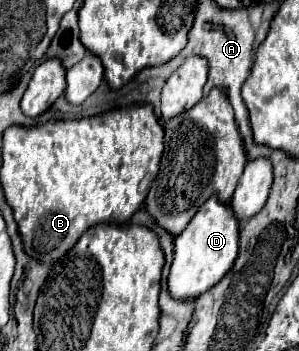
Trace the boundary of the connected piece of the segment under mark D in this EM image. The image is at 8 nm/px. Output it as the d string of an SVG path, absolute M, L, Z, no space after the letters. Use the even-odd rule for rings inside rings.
M217 195L207 199L203 207L195 213L187 229L175 237L175 255L169 273L169 295L173 299L195 299L217 285L227 271L233 267L233 261L239 253L239 223L233 217L233 211L223 205Z

